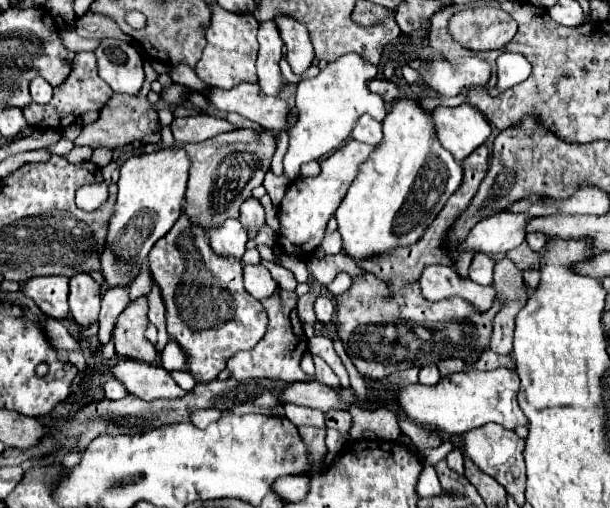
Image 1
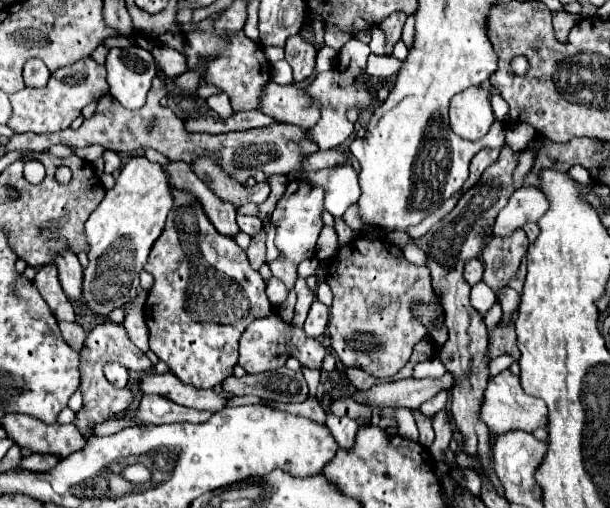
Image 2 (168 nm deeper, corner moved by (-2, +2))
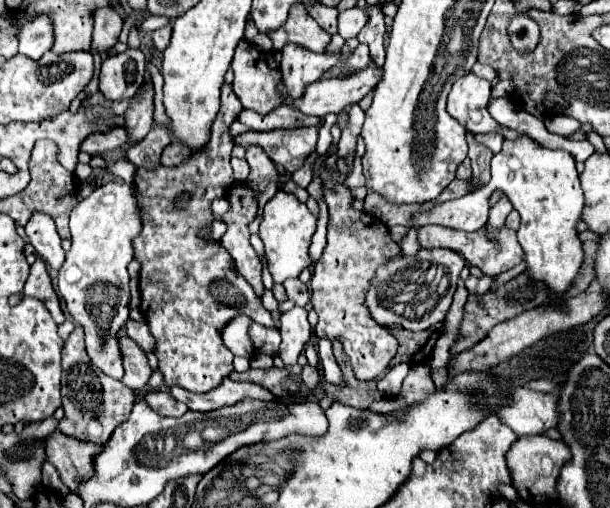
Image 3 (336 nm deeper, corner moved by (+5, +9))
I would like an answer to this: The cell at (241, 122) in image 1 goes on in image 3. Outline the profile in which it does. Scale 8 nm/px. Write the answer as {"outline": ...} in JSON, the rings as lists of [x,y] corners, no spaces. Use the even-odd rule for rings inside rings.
{"outline":[[[240,42],[236,46],[230,68],[234,70],[234,94],[244,108],[256,110],[258,114],[268,114],[282,104],[276,92],[280,72],[268,68],[266,54],[256,50],[252,42]]]}

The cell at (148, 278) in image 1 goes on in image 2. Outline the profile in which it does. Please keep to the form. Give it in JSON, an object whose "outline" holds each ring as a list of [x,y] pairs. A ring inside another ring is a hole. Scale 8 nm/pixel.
{"outline":[[[139,291],[135,301],[131,301],[129,305],[125,305],[125,321],[123,321],[123,327],[129,335],[129,339],[143,351],[147,353],[149,351],[149,329],[145,325],[145,319],[143,319],[143,303],[145,303],[145,297],[147,297],[147,291]]]}

